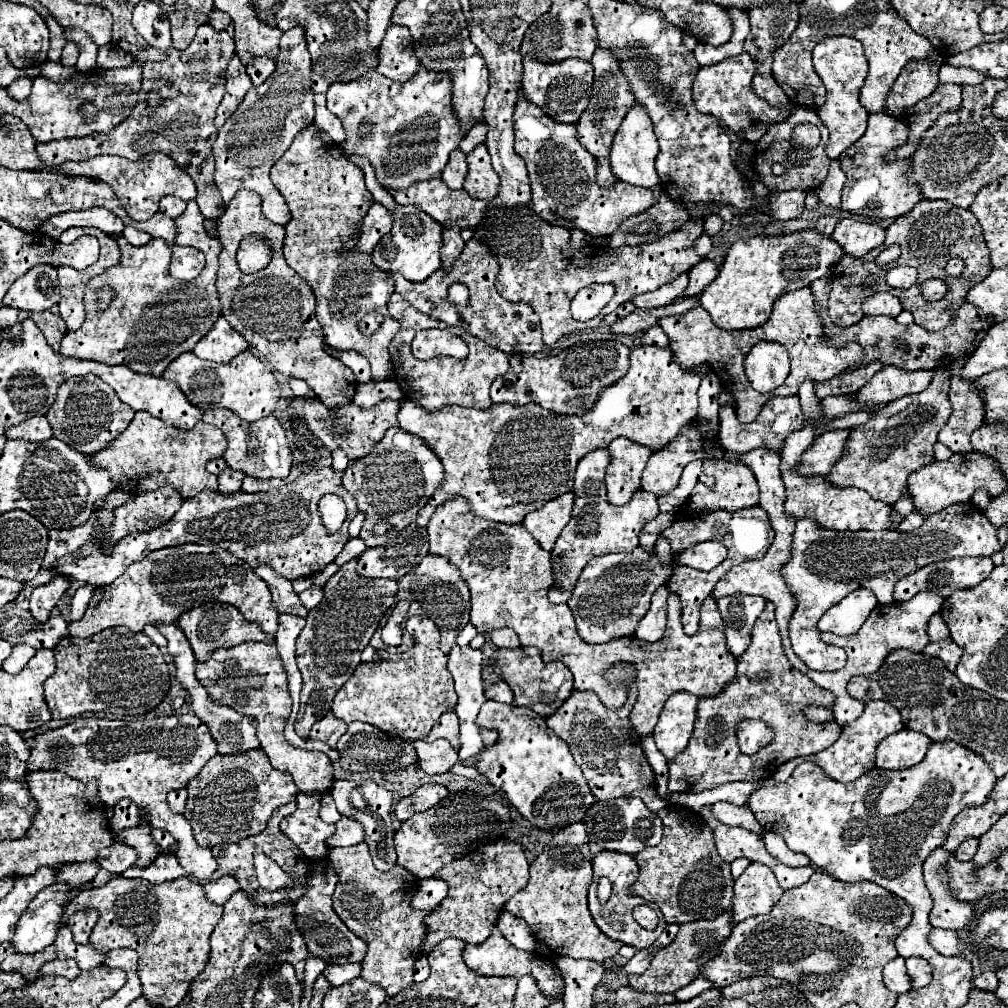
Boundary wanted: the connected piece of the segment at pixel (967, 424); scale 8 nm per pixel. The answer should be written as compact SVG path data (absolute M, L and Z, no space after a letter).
M953 375L950 380L950 404L952 416L938 434L938 442L952 452L972 452L970 434L984 420L984 406L970 386L970 380Z

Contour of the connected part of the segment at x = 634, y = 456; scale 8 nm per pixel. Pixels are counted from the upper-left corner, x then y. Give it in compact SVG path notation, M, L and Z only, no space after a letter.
M626 436L612 440L608 448L612 462L606 470L606 498L614 506L624 506L640 490L640 474L654 450Z

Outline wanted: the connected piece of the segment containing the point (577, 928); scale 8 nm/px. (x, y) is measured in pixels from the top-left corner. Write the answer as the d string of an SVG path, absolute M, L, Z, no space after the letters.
M576 822L554 834L552 848L546 846L542 854L536 856L536 860L530 864L528 884L504 904L504 910L526 920L534 938L546 944L548 950L552 950L552 956L586 958L610 966L618 956L622 942L604 936L604 932L600 932L600 928L594 924L586 904L590 882L592 864L586 828L582 822Z

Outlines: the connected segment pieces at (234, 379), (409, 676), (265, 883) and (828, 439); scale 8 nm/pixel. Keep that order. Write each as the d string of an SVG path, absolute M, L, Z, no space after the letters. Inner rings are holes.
M250 350L240 352L228 364L200 360L192 352L184 352L168 364L162 378L176 382L180 386L180 390L184 392L184 396L194 406L198 406L198 408L210 408L210 406L212 408L228 408L248 422L254 422L254 420L260 420L260 418L272 414L272 410L282 394L282 388L280 388L278 380L274 378L274 374Z
M410 616L406 630L414 638L414 646L406 652L392 655L377 651L380 660L362 662L350 680L334 696L332 712L346 724L360 720L382 728L392 736L404 740L426 738L436 720L456 706L456 692L452 674L446 668L446 654L440 650L440 632L428 616ZM396 657L396 658L395 658Z
M256 852L254 854L254 870L256 870L256 876L258 876L258 882L264 890L268 888L284 888L284 890L290 890L296 886L294 878L284 872L274 860L270 860L266 854L262 852Z
M830 430L830 432L820 434L816 438L816 444L812 444L808 452L804 452L800 472L804 472L804 476L828 474L832 464L836 464L836 460L844 456L848 432L850 430Z

